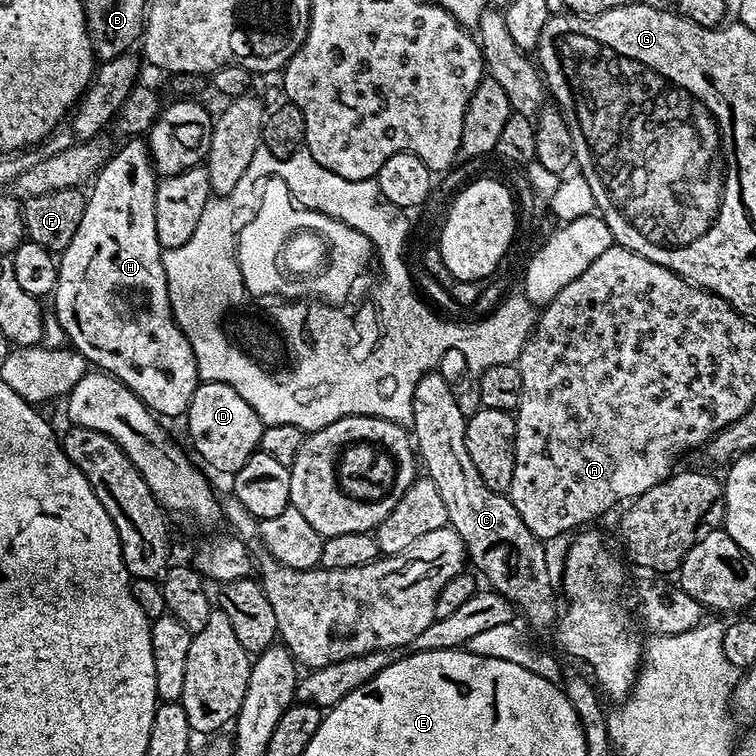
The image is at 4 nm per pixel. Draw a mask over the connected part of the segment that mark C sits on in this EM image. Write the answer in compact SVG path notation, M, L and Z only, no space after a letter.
M436 370L426 372L415 384L411 427L417 455L423 467L426 466L427 477L438 487L438 494L446 505L449 527L462 538L471 565L473 562L484 572L493 591L502 593L519 611L521 608L534 627L552 628L558 618L558 608L556 612L547 545L526 526L505 493L490 490L482 482L482 474L475 469L466 449L467 417L452 388Z

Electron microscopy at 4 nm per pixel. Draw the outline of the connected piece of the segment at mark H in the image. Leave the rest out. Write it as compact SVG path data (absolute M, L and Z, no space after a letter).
M128 138L123 141L124 145L120 149L113 151L105 162L104 167L96 173L91 181L90 189L84 201L82 210L82 222L78 222L78 234L70 238L70 246L66 246L63 252L59 253L58 282L56 290L50 297L50 303L56 307L54 318L62 326L64 339L76 351L85 357L89 365L95 366L99 371L108 373L115 380L121 380L124 385L132 390L135 396L140 399L157 417L180 416L187 413L190 406L190 398L194 398L196 385L201 383L198 374L198 366L194 362L194 352L186 338L184 331L176 325L176 320L172 316L170 306L170 294L168 293L168 283L166 282L166 270L164 269L164 257L158 242L158 230L154 226L154 198L156 197L156 186L158 183L158 173L152 167L152 156L148 153L147 143L140 138Z

